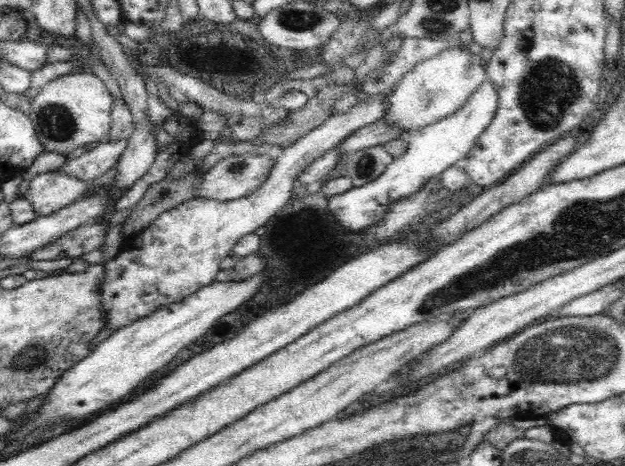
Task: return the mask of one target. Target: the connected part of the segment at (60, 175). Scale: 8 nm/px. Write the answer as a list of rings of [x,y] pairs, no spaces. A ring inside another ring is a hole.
[[[119,160],[103,176],[91,183],[56,170],[48,173],[39,173],[29,183],[29,189],[22,194],[24,199],[31,202],[37,216],[49,216],[59,209],[73,204],[73,201],[82,199],[85,193],[98,191],[102,186],[109,186],[117,177]]]

